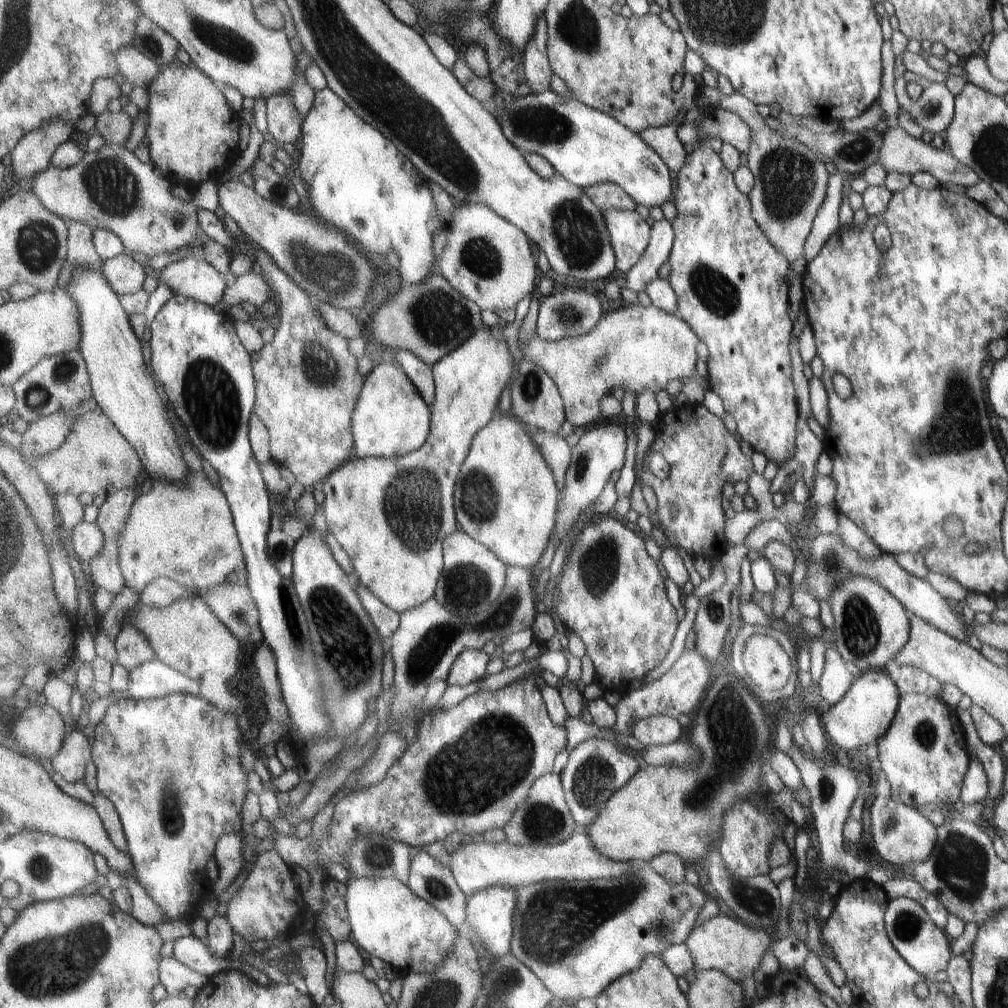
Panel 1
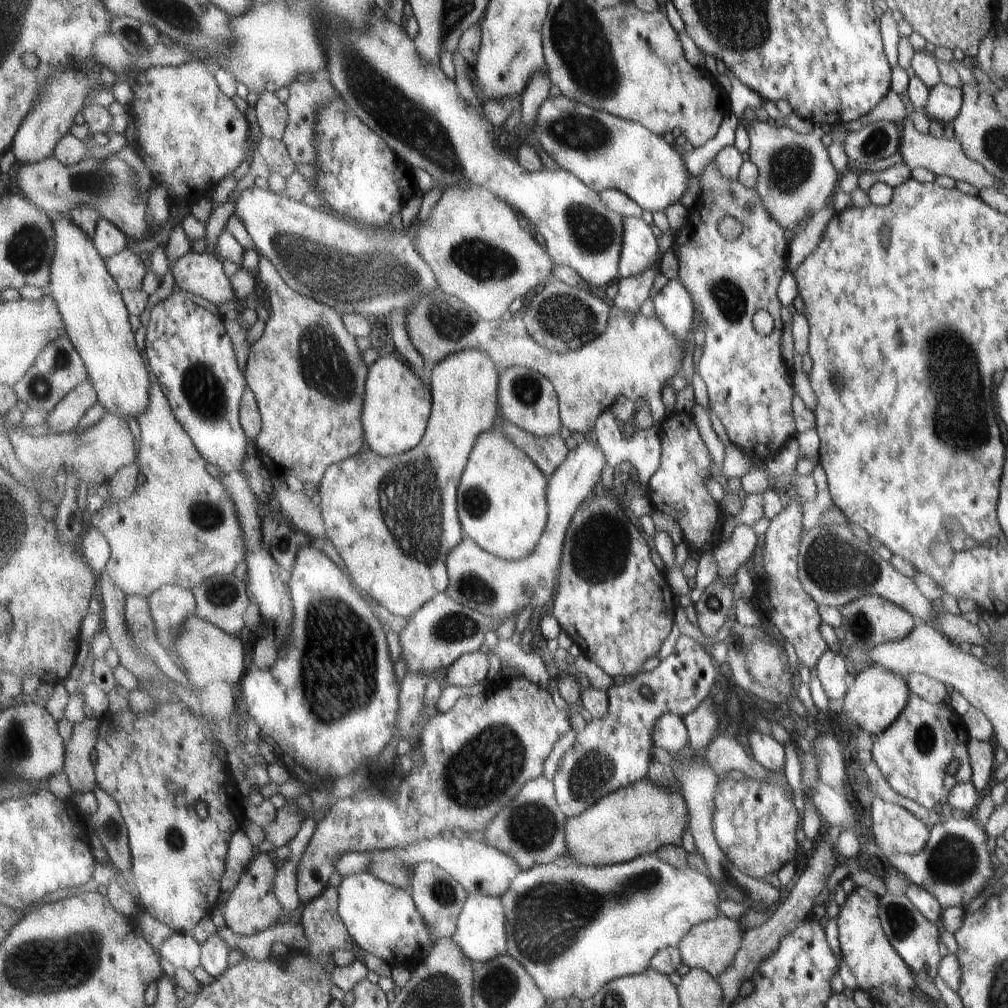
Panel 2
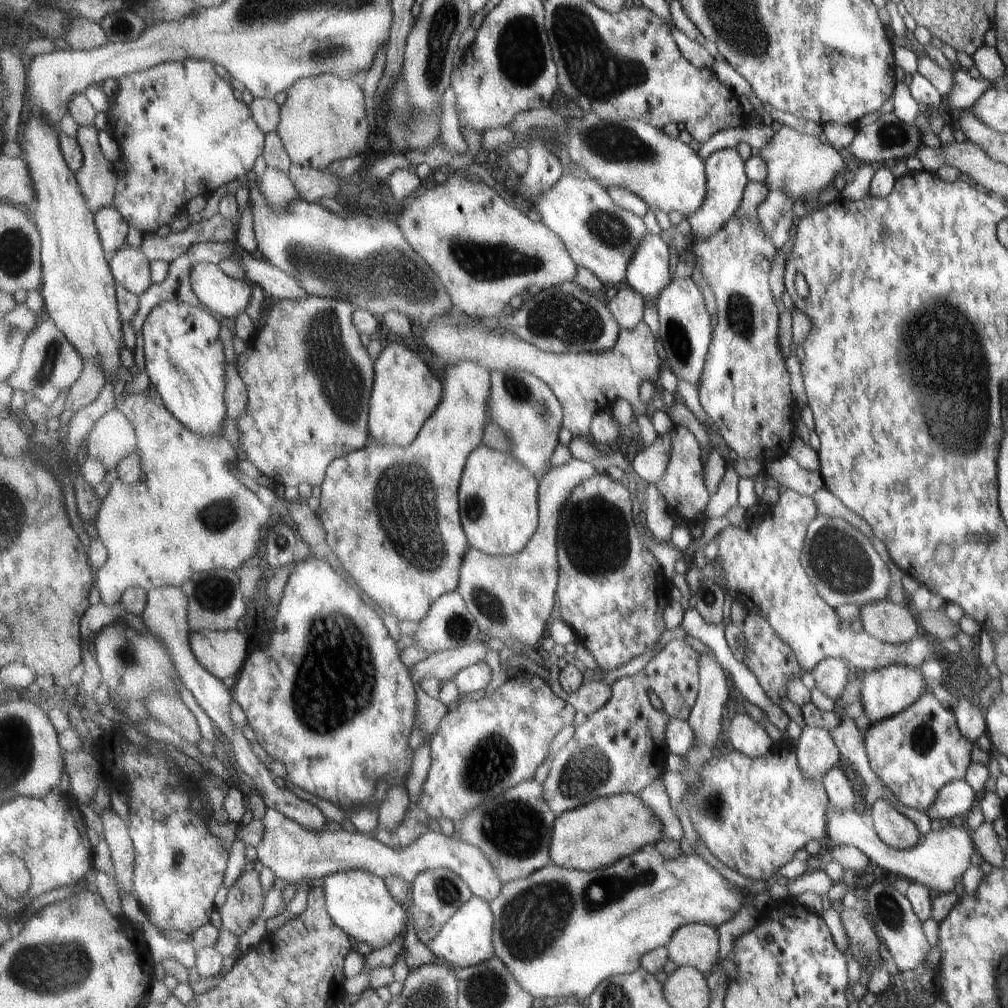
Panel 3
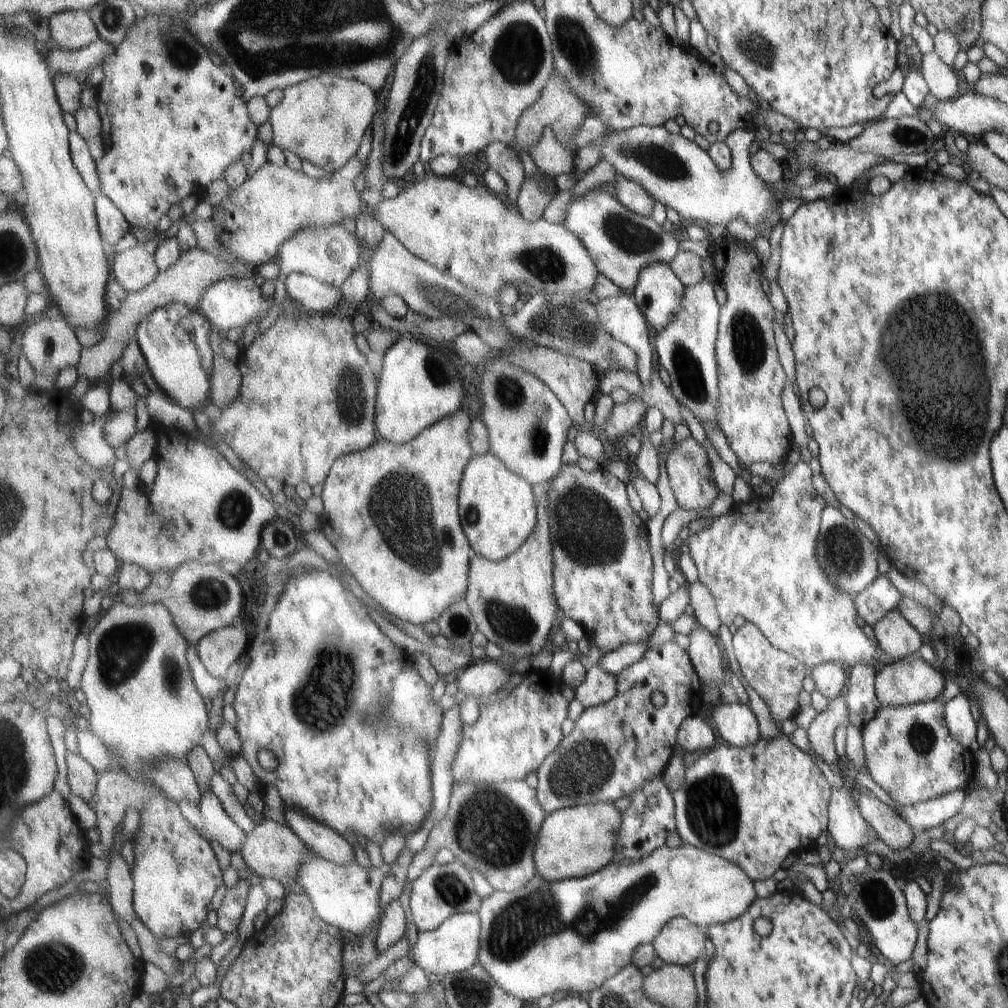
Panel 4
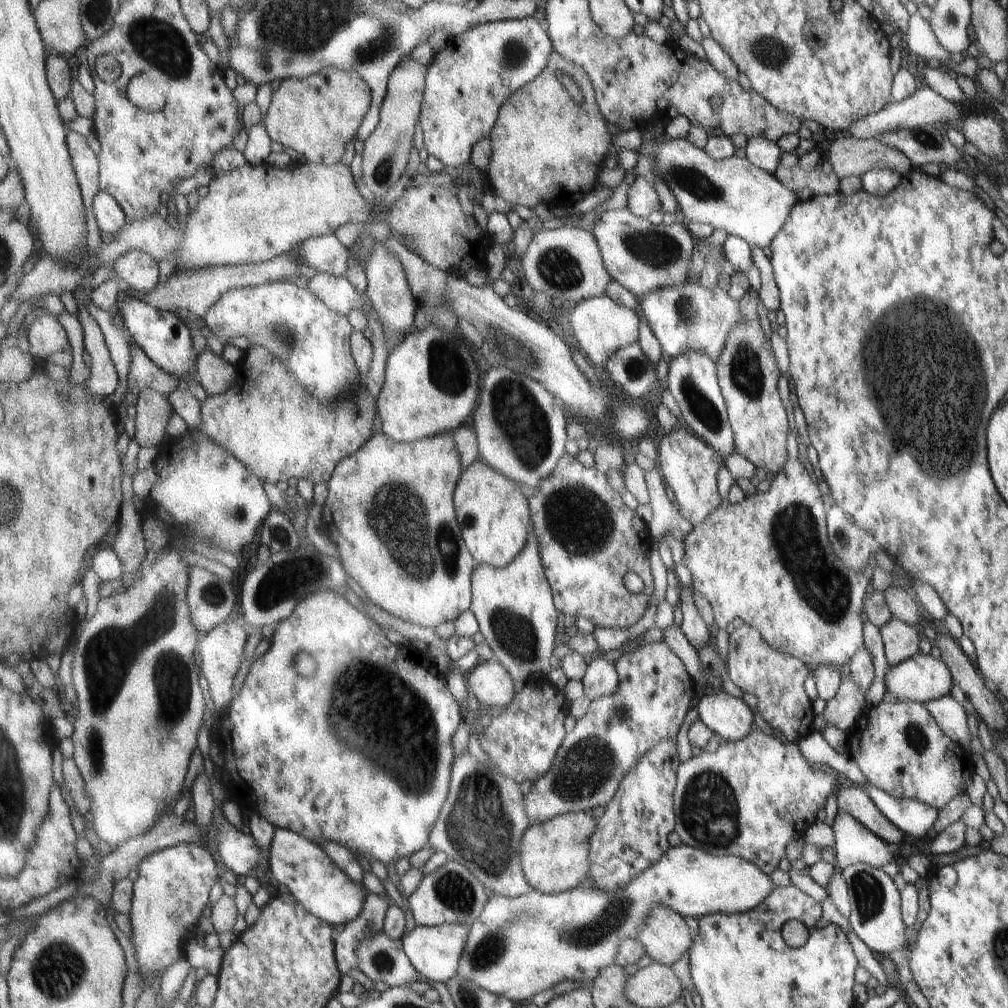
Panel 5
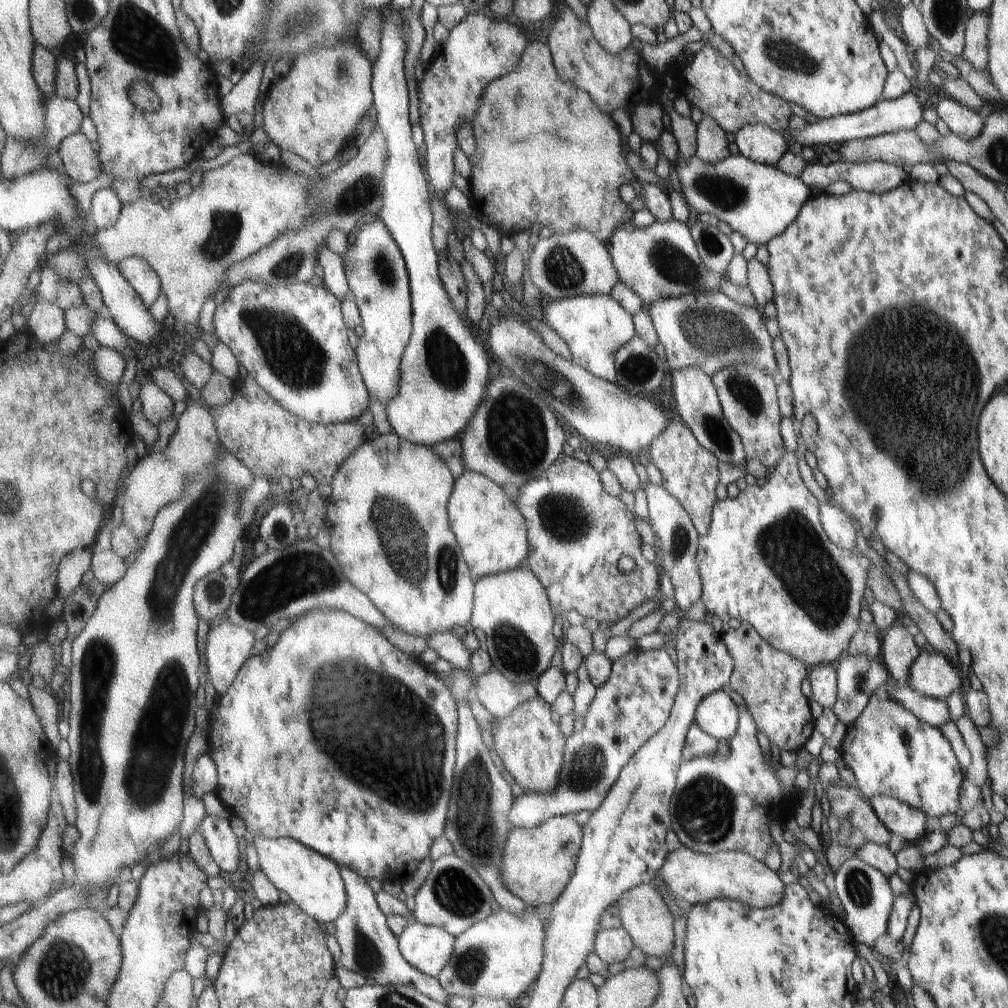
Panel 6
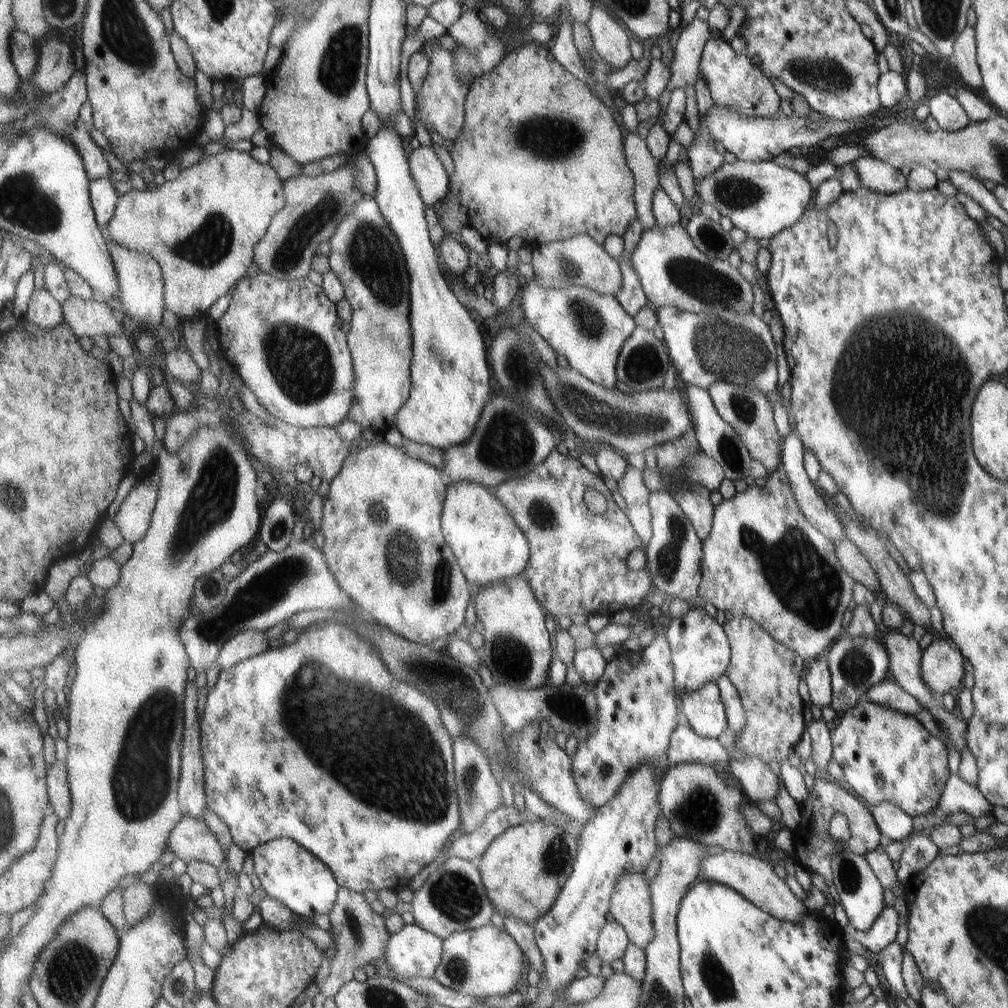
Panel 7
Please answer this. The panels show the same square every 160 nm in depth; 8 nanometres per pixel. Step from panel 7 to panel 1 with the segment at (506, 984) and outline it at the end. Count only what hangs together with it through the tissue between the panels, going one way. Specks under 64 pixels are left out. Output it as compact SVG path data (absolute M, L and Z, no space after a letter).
M650 861L632 862L632 870L629 874L624 874L621 878L610 878L609 880L595 880L595 882L547 882L547 884L532 884L528 887L518 888L520 903L516 910L515 934L513 935L513 954L524 962L552 992L554 998L567 998L579 1000L581 997L588 999L597 998L614 980L628 972L636 971L647 955L662 956L662 954L671 946L685 943L695 928L695 922L699 918L701 908L707 902L707 894L700 885L693 885L683 881L677 884L665 878Z

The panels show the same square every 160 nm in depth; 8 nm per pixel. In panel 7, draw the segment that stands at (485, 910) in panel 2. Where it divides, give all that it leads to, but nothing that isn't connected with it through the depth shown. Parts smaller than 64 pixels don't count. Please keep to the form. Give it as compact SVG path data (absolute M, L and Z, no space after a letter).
M416 922L391 935L385 958L391 970L407 978L435 977L443 959L444 940Z

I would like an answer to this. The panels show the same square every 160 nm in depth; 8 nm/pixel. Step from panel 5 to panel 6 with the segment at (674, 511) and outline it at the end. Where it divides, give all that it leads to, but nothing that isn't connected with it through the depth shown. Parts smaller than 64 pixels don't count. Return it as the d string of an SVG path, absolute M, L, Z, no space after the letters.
M650 482L644 487L649 508L649 518L651 518L652 522L651 529L654 531L656 538L659 539L657 545L663 551L659 570L669 576L673 584L676 610L684 615L685 611L689 610L696 602L701 601L704 595L704 584L696 561L701 534L692 521L692 516L689 516L689 513L685 510L684 505L668 489L663 485Z

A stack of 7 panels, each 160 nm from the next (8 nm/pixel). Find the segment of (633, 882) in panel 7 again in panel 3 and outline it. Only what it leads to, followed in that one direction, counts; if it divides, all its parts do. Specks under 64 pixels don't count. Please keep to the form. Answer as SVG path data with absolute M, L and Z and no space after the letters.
M691 923L681 927L668 944L670 960L678 967L692 966L706 976L719 967L719 934L717 927Z

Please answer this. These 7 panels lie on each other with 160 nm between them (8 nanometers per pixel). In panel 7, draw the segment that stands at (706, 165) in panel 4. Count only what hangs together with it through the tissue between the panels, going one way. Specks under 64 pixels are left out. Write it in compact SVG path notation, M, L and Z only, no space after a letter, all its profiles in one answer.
M735 159L733 163L724 162L711 177L696 182L696 189L698 202L713 205L722 216L731 220L735 228L755 240L767 240L795 224L803 208L808 206L810 194L804 177L781 168L772 160L748 163Z

